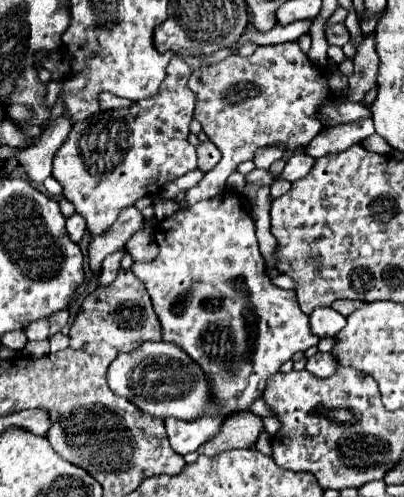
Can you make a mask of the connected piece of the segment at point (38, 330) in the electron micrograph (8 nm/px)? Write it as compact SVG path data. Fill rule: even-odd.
M48 318L36 320L34 324L30 324L30 328L24 330L26 336L28 336L28 340L44 340L44 338L50 336L50 334L48 334L48 322L46 322L46 320L48 320Z

